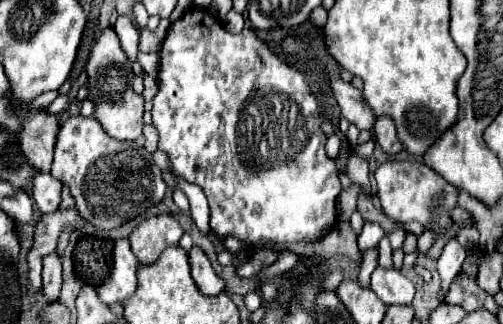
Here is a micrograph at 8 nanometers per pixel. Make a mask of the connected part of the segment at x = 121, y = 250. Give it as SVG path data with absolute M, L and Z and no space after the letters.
M128 238L114 240L112 272L96 288L100 300L112 304L112 302L124 302L124 298L132 296L136 290L136 268L138 268L138 260L130 248Z

